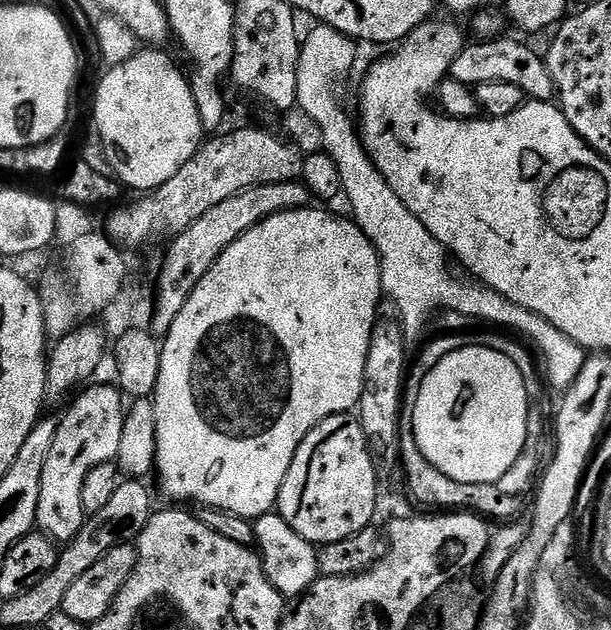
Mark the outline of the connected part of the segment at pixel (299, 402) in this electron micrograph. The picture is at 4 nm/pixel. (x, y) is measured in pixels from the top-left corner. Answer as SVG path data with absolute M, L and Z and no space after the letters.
M318 206L293 208L287 212L278 212L275 216L269 216L267 220L260 221L255 228L245 232L236 242L232 242L232 246L228 246L228 250L224 250L218 255L218 260L210 267L208 274L204 274L204 278L200 278L200 282L196 286L196 290L192 290L188 302L184 302L184 310L180 310L176 322L172 322L172 330L168 330L168 334L161 341L162 357L160 358L160 378L156 382L154 395L152 397L154 409L156 410L156 442L158 443L156 446L155 465L158 484L162 487L163 494L170 500L191 500L194 506L218 508L221 512L230 512L234 516L245 516L247 518L257 518L263 516L266 512L273 512L278 503L280 486L288 474L288 466L292 466L292 458L296 458L296 450L300 446L300 442L304 442L306 435L308 435L317 424L327 420L328 417L350 414L358 407L358 400L362 397L362 385L366 383L368 346L374 333L374 325L379 323L380 320L380 316L378 316L378 303L383 303L384 300L382 271L380 270L380 262L378 261L378 255L372 246L372 242L368 242L368 238L358 229L353 219L347 218L345 215L343 215L344 217L333 216L330 212L321 212L320 209L314 207Z

